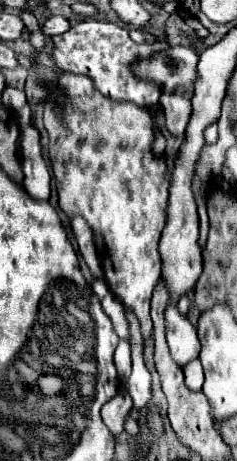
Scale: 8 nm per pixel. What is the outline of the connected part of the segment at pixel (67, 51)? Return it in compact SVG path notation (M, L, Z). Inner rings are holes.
M86 19L82 23L76 23L70 27L70 31L62 33L62 35L54 35L54 61L62 71L70 71L70 73L82 73L88 75L94 81L94 87L108 99L114 101L132 101L136 105L156 105L160 99L160 89L156 83L138 79L132 75L132 71L128 69L128 65L134 59L142 59L142 57L150 57L164 47L164 43L134 43L128 35L126 29L108 23L108 21L96 21L96 19Z

